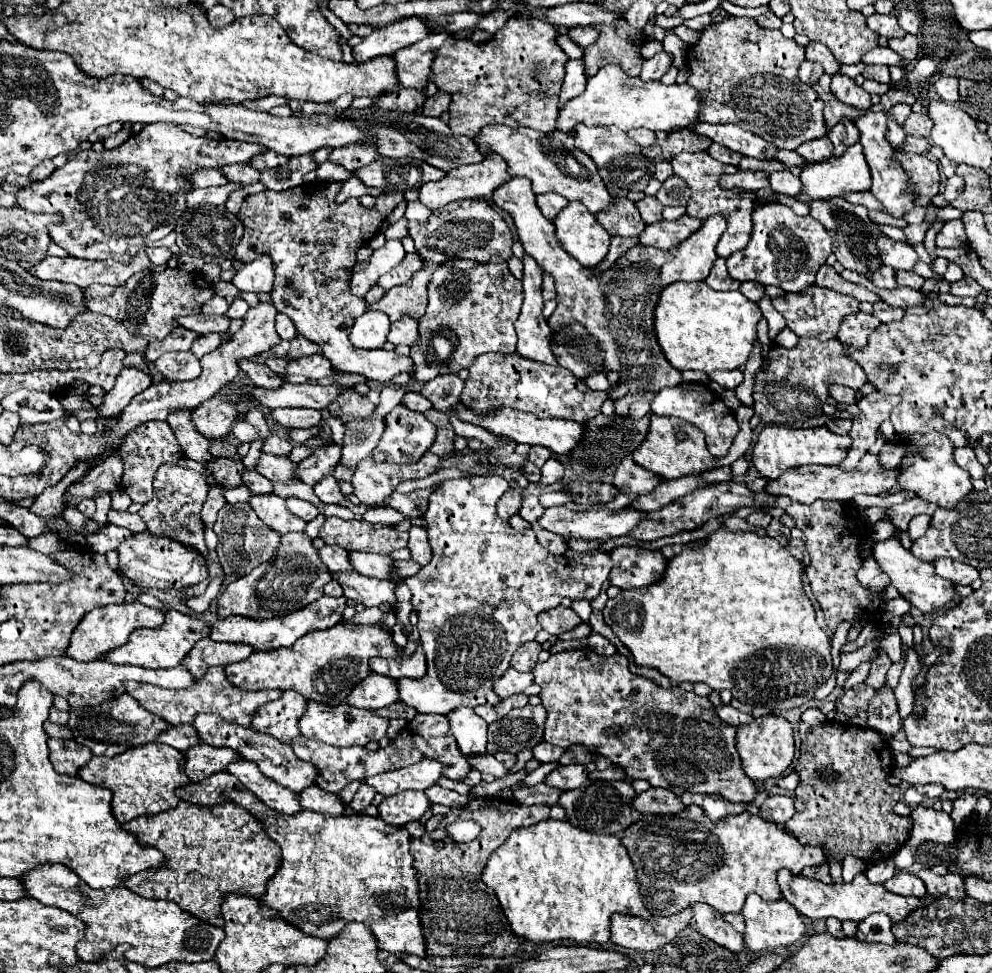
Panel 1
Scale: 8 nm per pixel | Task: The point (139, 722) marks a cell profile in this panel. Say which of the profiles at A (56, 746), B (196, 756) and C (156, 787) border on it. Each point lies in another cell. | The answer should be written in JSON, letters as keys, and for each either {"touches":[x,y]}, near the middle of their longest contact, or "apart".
{"A":{"touches":[83,745]},"B":"apart","C":{"touches":[125,751]}}

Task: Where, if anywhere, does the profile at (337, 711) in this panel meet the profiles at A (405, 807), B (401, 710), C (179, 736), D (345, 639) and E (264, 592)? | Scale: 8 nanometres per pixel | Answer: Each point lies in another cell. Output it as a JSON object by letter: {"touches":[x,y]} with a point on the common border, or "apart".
{"A":"apart","B":{"touches":[381,716]},"C":"apart","D":{"touches":[327,703]},"E":"apart"}

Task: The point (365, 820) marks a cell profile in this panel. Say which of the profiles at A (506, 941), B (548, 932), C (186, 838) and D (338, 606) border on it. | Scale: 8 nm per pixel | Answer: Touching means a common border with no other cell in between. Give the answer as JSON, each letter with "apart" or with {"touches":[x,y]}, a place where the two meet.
{"A":{"touches":[418,896]},"B":"apart","C":{"touches":[269,836]},"D":"apart"}

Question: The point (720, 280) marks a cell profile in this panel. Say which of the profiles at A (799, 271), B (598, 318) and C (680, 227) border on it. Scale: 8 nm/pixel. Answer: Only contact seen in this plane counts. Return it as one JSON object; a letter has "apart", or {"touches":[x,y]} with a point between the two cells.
{"A":{"touches":[729,273]},"B":{"touches":[711,268]},"C":"apart"}

